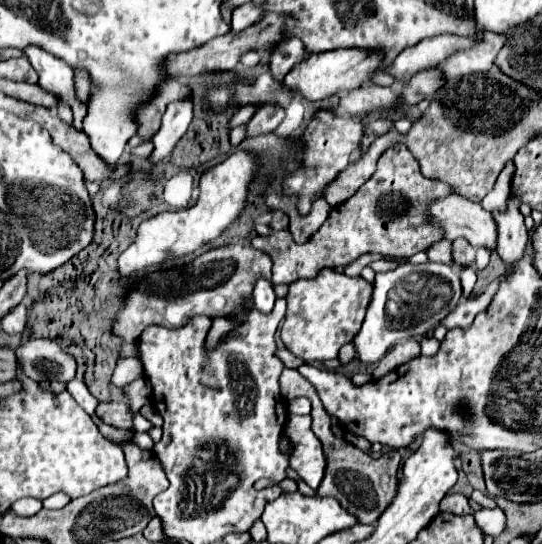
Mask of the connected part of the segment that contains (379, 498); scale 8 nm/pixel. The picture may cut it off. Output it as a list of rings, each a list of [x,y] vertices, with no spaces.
[[[285,369],[279,383],[281,383],[283,395],[303,395],[313,403],[313,409],[311,409],[313,425],[311,425],[311,429],[317,435],[317,439],[323,443],[323,455],[327,459],[325,477],[323,477],[323,481],[317,489],[317,495],[335,497],[339,501],[339,505],[343,505],[343,509],[347,509],[351,515],[355,515],[357,521],[361,521],[361,523],[375,523],[381,517],[381,513],[387,509],[387,505],[393,503],[393,497],[397,495],[397,487],[399,487],[397,471],[399,471],[399,465],[401,465],[399,451],[391,449],[391,451],[383,453],[379,459],[375,459],[375,457],[363,453],[361,449],[357,449],[355,445],[347,443],[345,439],[339,439],[331,431],[331,417],[323,409],[319,395],[315,393],[311,383],[299,371]]]

